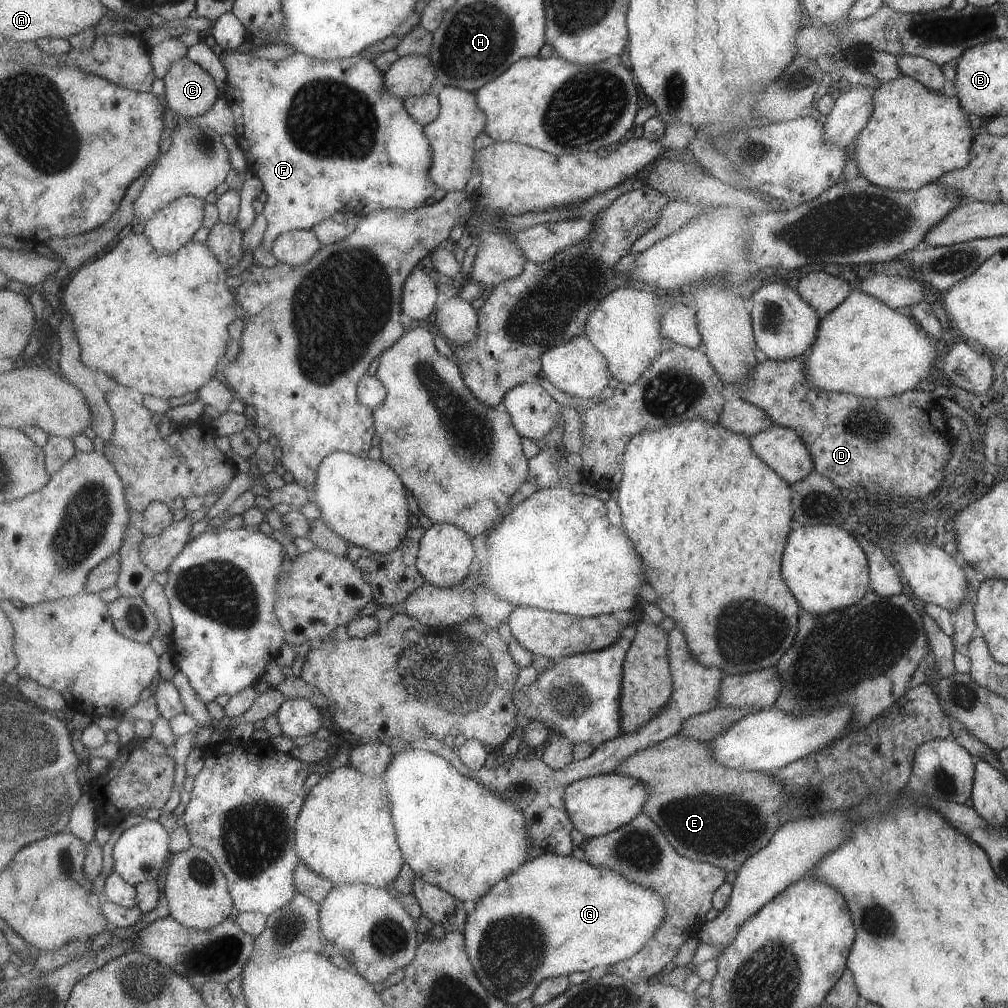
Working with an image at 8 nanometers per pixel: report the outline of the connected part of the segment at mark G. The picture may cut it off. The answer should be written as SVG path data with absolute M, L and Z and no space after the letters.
M545 852L542 855L531 858L524 865L521 865L509 878L496 884L477 904L475 910L467 910L467 919L465 922L464 936L468 947L469 956L475 967L475 972L481 980L482 985L503 1002L516 1007L521 1000L531 998L537 987L549 977L560 977L561 975L573 974L591 970L595 966L613 966L618 962L630 959L648 945L661 925L664 924L664 918L668 916L664 898L655 890L645 888L642 884L632 881L629 877L619 874L617 871L606 869L605 867L595 866L593 863L583 860L579 853L576 855L558 855Z

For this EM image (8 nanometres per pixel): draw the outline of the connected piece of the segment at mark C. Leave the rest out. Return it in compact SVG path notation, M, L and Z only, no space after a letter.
M187 56L173 62L163 80L167 84L166 105L181 118L207 112L219 98L213 75Z

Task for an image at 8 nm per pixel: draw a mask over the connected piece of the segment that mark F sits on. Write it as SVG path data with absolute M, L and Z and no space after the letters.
M237 52L224 58L228 70L228 83L225 99L231 105L236 116L236 134L238 144L247 160L247 170L254 172L263 181L263 190L267 200L263 204L261 214L266 220L260 246L272 250L275 239L284 232L293 229L313 229L316 224L333 216L337 211L352 211L358 218L377 212L378 210L401 209L415 210L429 200L439 187L430 176L434 154L432 144L426 134L425 126L409 114L404 99L390 93L384 85L384 72L379 70L373 57L355 55L349 58L328 61L313 58L305 53L295 53L291 57L272 61L265 58L254 58L247 52Z

